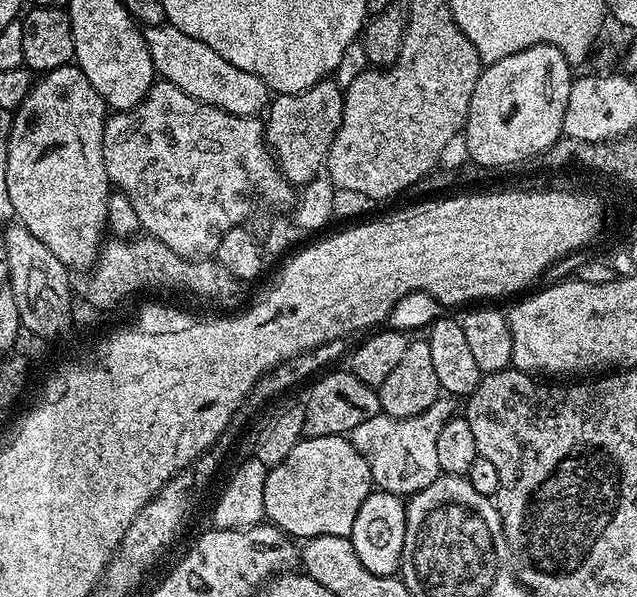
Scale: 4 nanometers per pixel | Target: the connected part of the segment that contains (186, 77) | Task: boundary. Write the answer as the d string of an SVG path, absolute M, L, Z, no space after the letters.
M150 25L143 30L143 34L157 74L186 91L186 95L239 117L255 117L265 112L270 90L258 75L250 75L250 71L234 67L234 63L222 59L214 47L206 47L206 43L178 31L178 27L173 25Z

